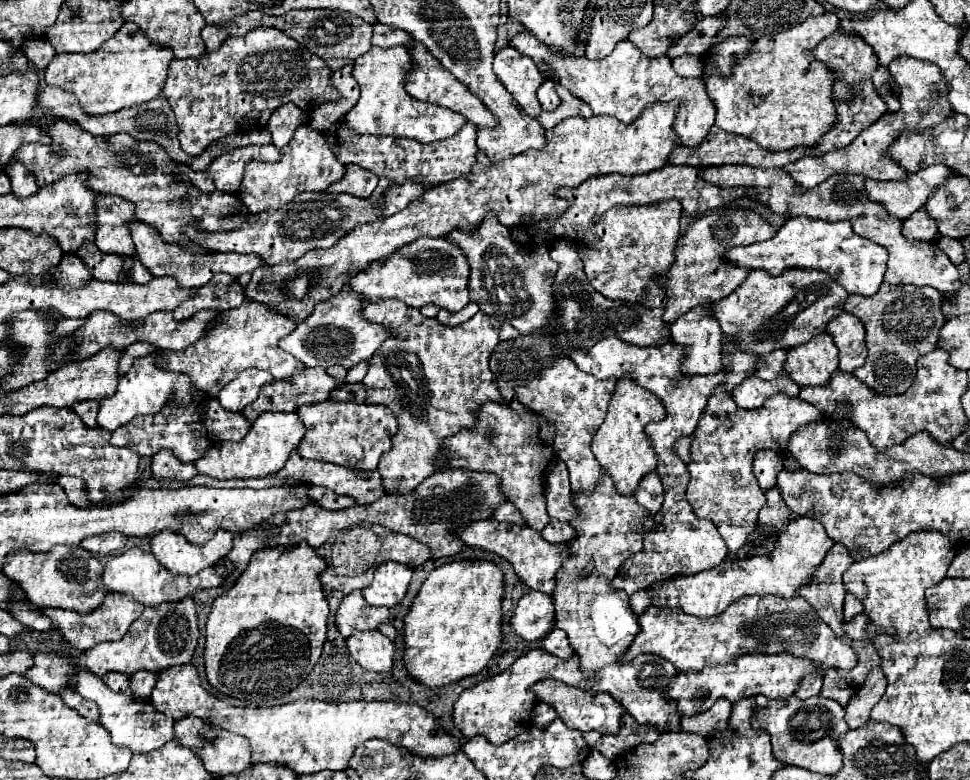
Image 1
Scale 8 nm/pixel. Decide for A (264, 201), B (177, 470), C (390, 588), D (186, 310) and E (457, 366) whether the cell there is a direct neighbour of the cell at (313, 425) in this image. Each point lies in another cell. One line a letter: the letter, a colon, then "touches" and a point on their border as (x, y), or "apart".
A: apart
B: apart
C: apart
D: apart
E: touches (393, 434)

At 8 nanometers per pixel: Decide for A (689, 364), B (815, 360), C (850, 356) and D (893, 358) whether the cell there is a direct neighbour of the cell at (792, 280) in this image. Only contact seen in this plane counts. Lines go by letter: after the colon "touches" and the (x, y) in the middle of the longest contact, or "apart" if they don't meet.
A: touches (718, 324)
B: touches (806, 341)
C: touches (832, 319)
D: touches (844, 302)

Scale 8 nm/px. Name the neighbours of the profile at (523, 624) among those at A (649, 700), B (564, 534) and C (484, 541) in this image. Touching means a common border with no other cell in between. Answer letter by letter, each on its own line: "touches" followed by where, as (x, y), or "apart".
A: touches (554, 610)
B: apart
C: touches (539, 591)

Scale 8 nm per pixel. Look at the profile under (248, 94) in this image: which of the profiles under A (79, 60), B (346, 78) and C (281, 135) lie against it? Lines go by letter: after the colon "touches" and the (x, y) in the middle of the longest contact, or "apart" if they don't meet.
A: touches (166, 76)
B: touches (333, 86)
C: touches (282, 105)

